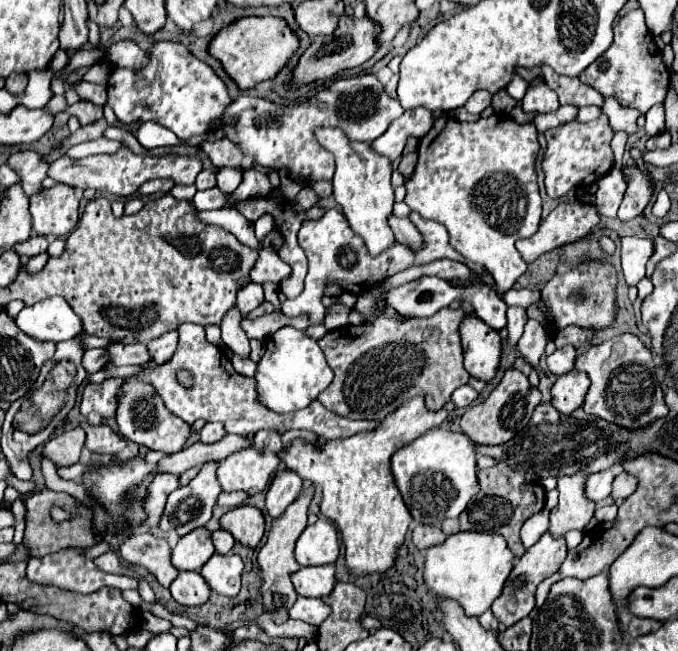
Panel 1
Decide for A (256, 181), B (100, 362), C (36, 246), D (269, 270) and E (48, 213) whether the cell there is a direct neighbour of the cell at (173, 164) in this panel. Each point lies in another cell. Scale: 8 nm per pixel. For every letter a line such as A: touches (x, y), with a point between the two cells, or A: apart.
A: apart
B: apart
C: apart
D: apart
E: touches (68, 185)

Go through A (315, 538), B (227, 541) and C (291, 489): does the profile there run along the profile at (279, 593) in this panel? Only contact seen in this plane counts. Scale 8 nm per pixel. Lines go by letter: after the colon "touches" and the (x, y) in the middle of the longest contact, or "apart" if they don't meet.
A: touches (294, 548)
B: apart
C: touches (287, 507)

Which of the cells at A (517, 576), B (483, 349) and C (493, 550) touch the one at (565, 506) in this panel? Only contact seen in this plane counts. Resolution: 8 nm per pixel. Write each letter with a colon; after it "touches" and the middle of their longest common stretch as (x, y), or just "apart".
A: touches (555, 536)
B: apart
C: apart

